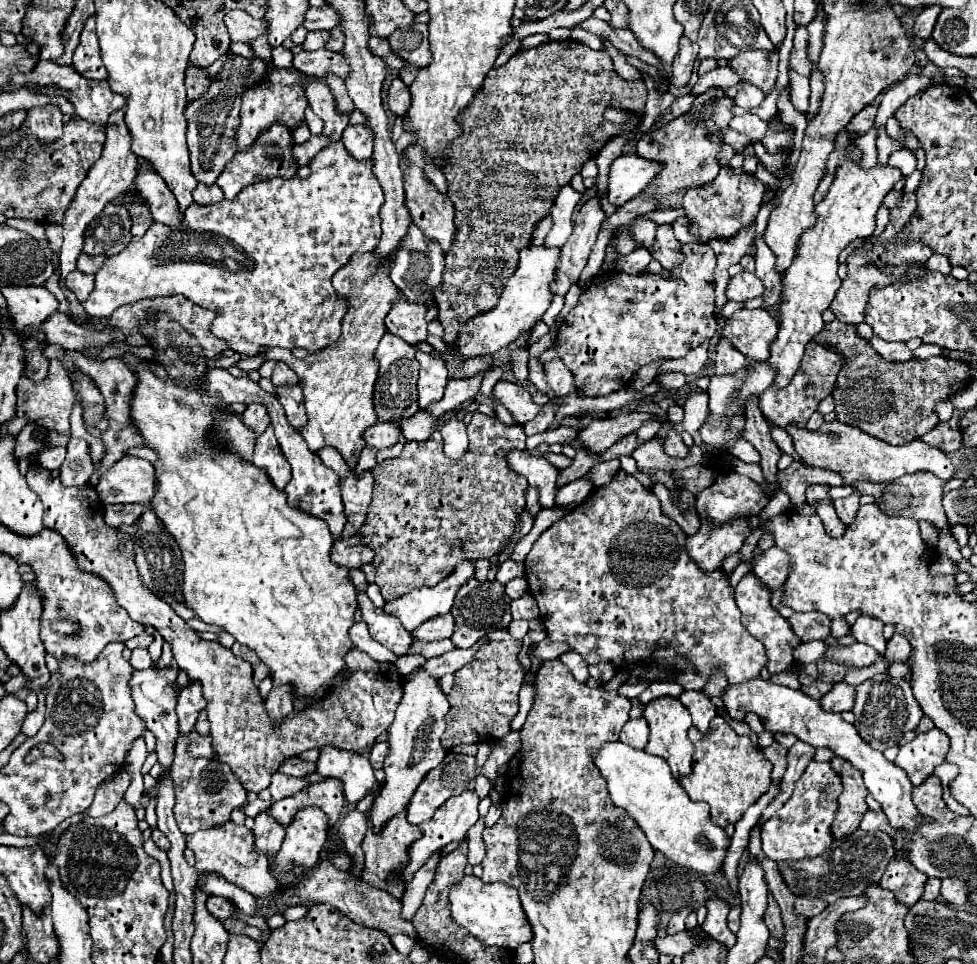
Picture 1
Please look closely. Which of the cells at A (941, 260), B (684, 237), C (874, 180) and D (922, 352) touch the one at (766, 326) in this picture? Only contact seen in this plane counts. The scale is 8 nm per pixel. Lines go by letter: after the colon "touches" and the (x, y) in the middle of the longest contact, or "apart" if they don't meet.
A: apart
B: apart
C: touches (774, 340)
D: apart

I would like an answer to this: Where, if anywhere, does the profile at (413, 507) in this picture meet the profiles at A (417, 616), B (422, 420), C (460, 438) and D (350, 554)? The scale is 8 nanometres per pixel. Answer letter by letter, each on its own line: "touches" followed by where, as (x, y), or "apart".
A: touches (431, 586)
B: touches (422, 440)
C: touches (443, 445)
D: touches (368, 546)

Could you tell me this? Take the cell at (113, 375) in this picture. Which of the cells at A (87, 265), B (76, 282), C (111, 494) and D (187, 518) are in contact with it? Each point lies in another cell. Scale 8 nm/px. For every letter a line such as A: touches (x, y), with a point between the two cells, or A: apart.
A: apart
B: apart
C: touches (113, 464)
D: touches (131, 408)

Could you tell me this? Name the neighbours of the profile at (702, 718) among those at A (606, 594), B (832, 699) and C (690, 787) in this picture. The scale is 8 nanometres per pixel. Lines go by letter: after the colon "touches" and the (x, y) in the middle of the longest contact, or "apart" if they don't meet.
A: touches (692, 689)
B: apart
C: touches (708, 726)

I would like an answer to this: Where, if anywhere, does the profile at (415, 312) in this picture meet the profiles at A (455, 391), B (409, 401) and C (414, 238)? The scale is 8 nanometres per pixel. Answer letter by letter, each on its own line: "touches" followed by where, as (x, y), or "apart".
A: apart
B: touches (401, 339)
C: touches (413, 301)

